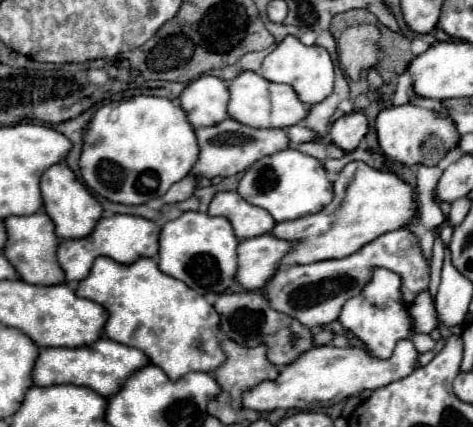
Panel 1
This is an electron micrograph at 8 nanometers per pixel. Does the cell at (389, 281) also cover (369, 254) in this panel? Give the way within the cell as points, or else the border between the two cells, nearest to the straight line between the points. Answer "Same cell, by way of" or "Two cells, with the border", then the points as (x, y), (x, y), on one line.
Two cells, with the border (362, 291), (364, 285), (370, 280), (371, 270), (374, 267), (390, 269), (390, 271), (398, 273), (402, 278), (403, 300), (406, 304)

